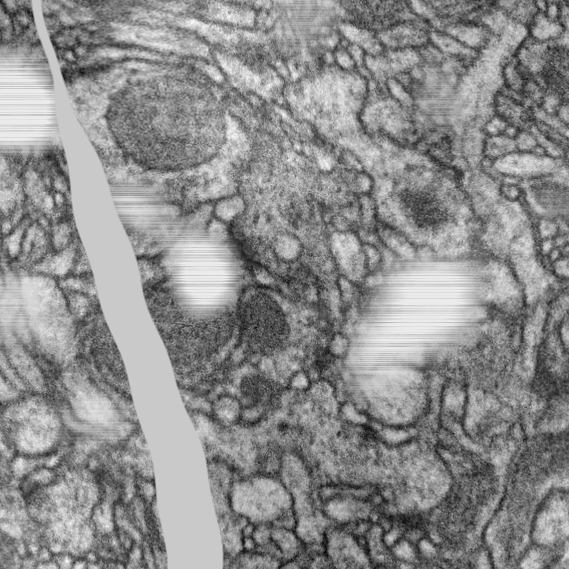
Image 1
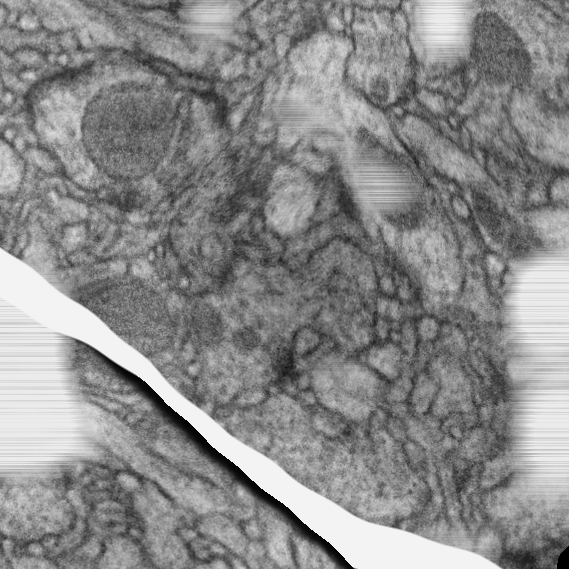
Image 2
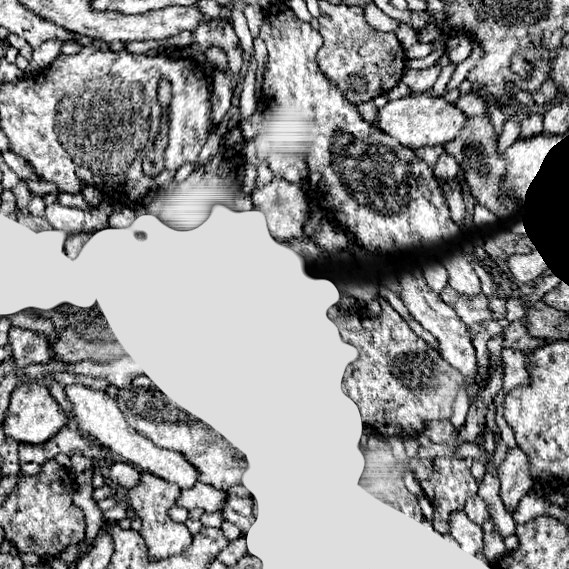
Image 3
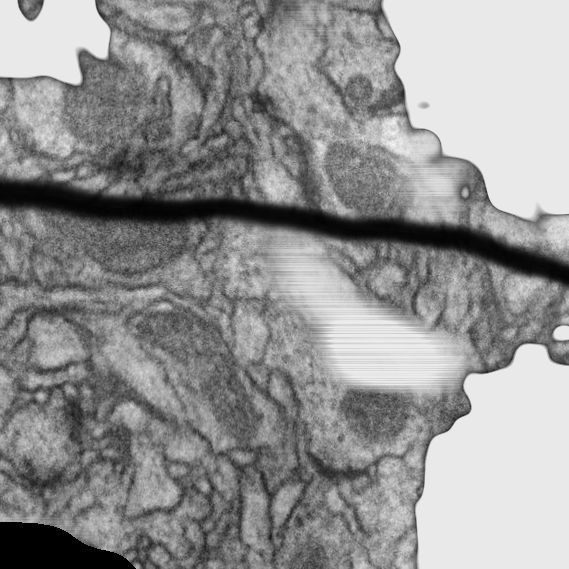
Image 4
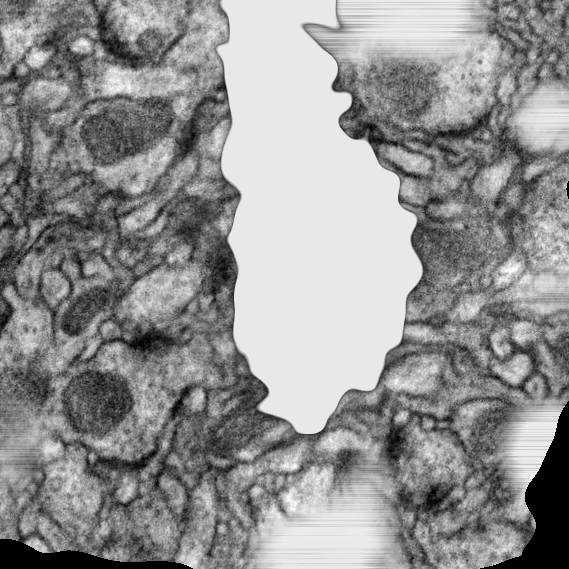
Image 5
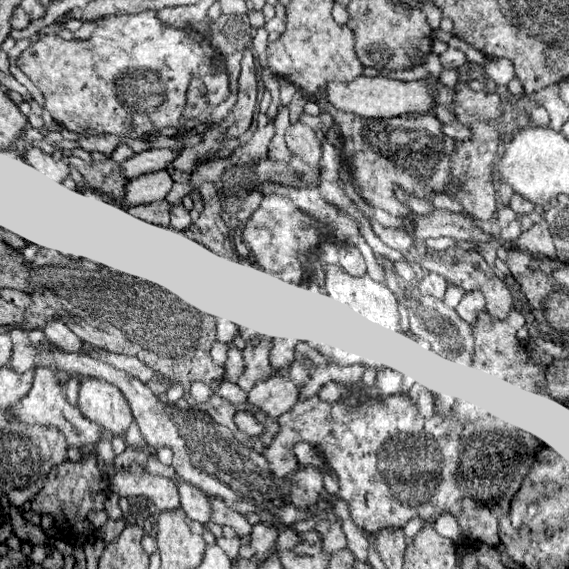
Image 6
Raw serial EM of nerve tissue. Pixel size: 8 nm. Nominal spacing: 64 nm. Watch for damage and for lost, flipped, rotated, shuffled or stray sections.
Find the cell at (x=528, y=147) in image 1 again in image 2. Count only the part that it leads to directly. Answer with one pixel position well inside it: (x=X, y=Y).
(x=508, y=38)

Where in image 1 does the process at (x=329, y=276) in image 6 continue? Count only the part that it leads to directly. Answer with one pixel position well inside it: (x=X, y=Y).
(x=397, y=395)

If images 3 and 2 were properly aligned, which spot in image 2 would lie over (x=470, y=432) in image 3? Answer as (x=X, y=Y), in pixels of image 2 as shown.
(x=442, y=525)

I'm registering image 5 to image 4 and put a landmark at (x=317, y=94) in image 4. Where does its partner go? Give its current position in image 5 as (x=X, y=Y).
(x=190, y=54)

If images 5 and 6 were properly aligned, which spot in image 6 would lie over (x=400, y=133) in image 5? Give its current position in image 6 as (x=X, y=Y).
(x=142, y=140)

